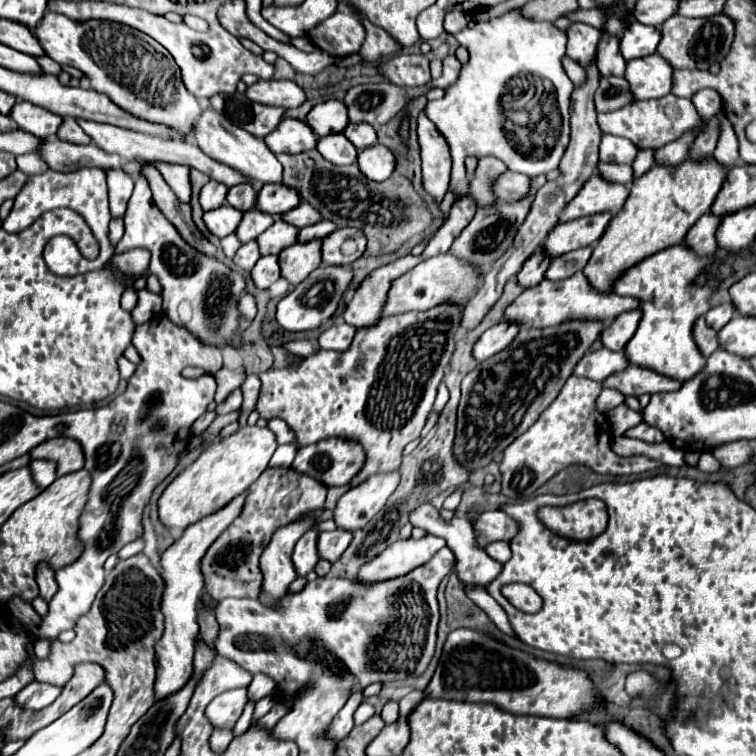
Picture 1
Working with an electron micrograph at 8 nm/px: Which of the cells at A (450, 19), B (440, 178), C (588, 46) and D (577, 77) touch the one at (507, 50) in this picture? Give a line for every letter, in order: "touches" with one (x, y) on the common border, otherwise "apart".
A: touches (459, 31)
B: touches (445, 142)
C: touches (566, 43)
D: touches (566, 74)

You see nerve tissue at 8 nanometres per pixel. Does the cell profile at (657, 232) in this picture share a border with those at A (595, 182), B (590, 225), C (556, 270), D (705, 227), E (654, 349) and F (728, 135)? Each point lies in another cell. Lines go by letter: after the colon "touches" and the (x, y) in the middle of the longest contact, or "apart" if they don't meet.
A: touches (624, 202)
B: touches (604, 230)
C: touches (589, 258)
D: touches (695, 222)
E: touches (644, 260)
F: touches (719, 163)

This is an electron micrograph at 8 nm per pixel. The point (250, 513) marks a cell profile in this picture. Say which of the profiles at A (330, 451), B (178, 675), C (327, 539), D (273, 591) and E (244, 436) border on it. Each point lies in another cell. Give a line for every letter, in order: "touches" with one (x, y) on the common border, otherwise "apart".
A: touches (310, 476)
B: touches (217, 538)
C: apart
D: touches (269, 543)
E: touches (257, 478)

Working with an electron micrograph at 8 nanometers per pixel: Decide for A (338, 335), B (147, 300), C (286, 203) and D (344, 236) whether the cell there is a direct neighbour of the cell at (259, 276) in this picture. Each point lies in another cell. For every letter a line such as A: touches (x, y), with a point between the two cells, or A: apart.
A: apart
B: apart
C: apart
D: apart

